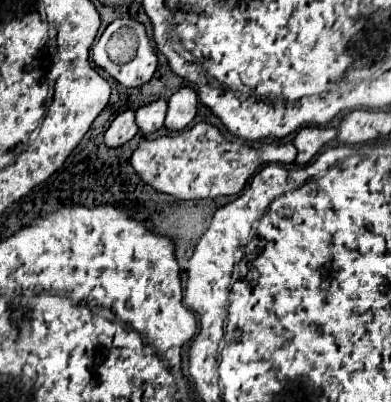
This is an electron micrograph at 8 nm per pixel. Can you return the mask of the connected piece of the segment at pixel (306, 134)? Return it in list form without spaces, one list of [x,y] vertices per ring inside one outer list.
[[[316,126],[316,128],[302,128],[296,136],[294,136],[294,146],[298,150],[298,156],[296,156],[296,166],[304,166],[306,162],[310,162],[318,150],[330,142],[332,138],[336,138],[336,130],[334,128],[324,128],[324,126]]]

